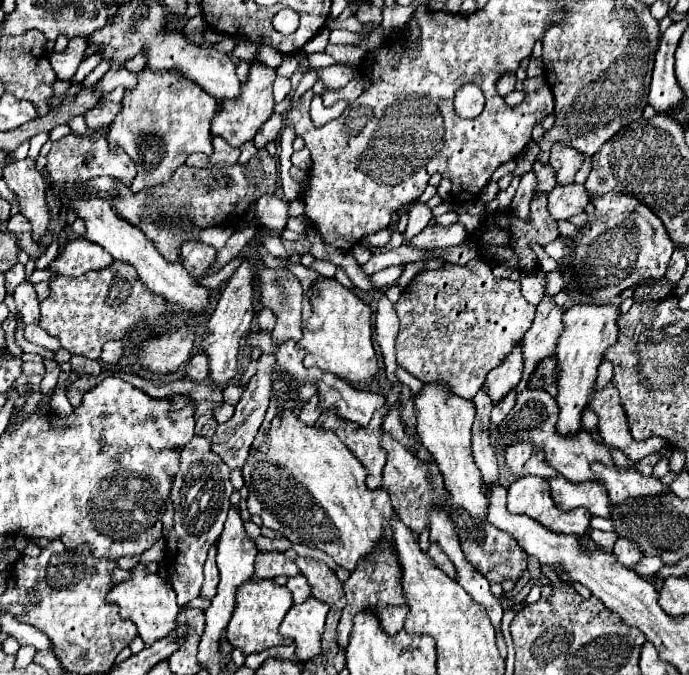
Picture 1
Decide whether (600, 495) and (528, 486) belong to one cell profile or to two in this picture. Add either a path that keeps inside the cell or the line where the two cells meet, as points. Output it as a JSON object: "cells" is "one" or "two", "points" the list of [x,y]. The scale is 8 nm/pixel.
{"cells":"two","points":[[547,480],[549,482],[551,499],[553,499],[555,505],[560,510],[570,511],[577,507],[585,507],[592,516]]}

